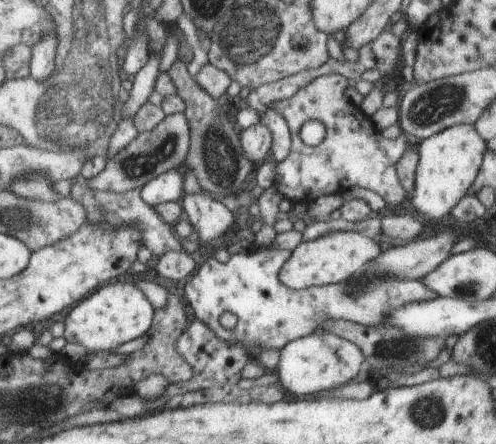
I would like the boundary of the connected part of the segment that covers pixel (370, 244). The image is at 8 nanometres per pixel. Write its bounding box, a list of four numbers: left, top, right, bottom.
[280,231,381,290]

